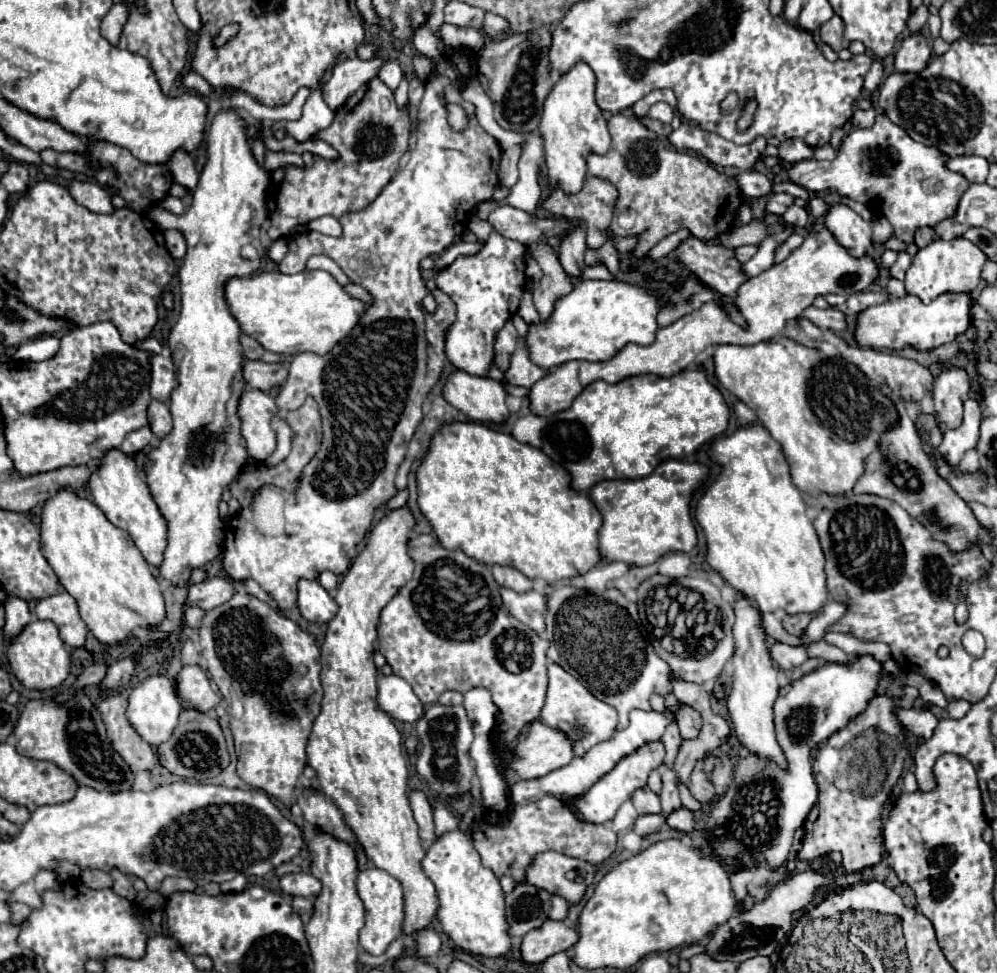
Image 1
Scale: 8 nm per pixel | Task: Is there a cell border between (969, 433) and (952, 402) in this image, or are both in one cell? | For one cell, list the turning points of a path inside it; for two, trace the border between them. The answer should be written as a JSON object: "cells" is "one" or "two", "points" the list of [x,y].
{"cells":"two","points":[[943,428],[955,429],[956,427],[960,426],[960,423],[962,423],[963,421],[964,414],[963,404],[972,395]]}

